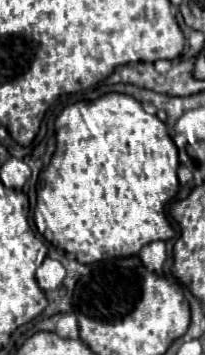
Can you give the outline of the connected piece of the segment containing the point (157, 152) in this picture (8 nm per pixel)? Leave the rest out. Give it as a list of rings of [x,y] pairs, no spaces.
[[[105,94],[97,100],[75,102],[57,116],[55,136],[57,150],[49,166],[39,174],[37,204],[32,213],[39,234],[47,242],[75,254],[81,264],[93,264],[105,258],[135,256],[145,244],[175,236],[165,206],[179,188],[177,146],[167,126],[157,116],[147,114],[139,100],[127,94]]]

